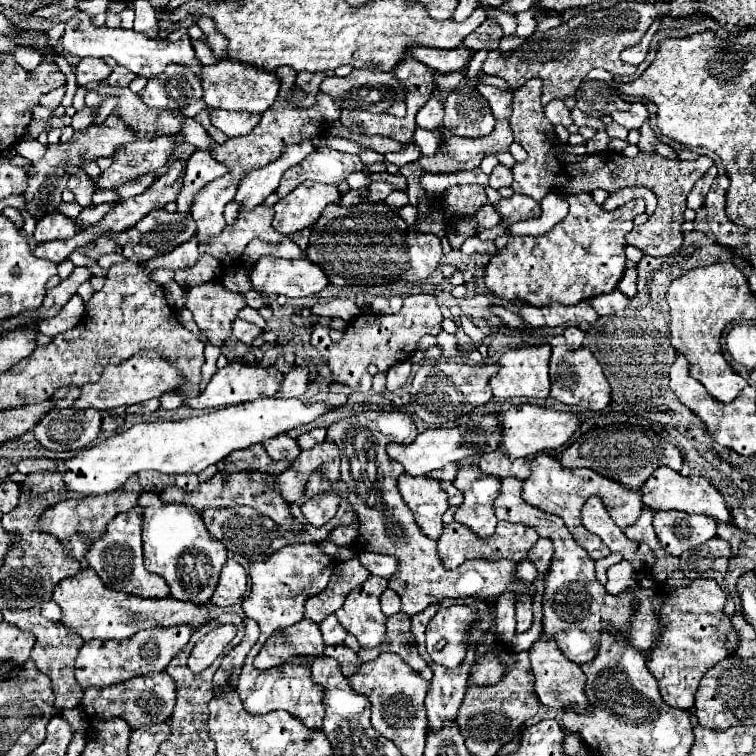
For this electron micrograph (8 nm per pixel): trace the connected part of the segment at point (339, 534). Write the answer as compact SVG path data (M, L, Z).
M355 523L355 527L337 527L335 535L331 535L331 541L335 545L355 545L355 539L359 535L357 529L359 529L359 523Z

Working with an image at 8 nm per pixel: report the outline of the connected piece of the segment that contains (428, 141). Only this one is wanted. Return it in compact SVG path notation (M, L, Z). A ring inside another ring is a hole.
M417 129L415 131L415 135L413 135L413 141L415 143L419 143L419 147L421 147L421 155L435 155L435 151L437 151L437 147L439 147L439 137L431 131L425 131L425 129Z

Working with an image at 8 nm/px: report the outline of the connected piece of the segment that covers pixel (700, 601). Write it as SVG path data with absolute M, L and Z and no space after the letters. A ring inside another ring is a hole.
M695 579L691 587L677 587L663 597L663 605L659 607L663 629L647 655L647 669L659 681L659 691L667 705L691 709L701 677L739 647L731 619L723 613L725 599L727 595L715 579Z

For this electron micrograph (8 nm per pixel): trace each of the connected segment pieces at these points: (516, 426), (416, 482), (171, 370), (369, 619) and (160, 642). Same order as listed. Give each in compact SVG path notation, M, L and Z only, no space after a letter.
M517 405L507 413L499 413L499 421L503 423L503 443L501 451L509 451L511 459L529 457L543 451L553 451L569 443L571 435L581 427L581 419L571 411L555 411L541 405Z
M401 475L397 487L403 501L411 509L419 529L429 539L439 539L443 531L441 517L449 509L447 493L441 489L441 483L437 479Z
M139 351L131 359L123 361L121 365L105 367L101 379L97 383L87 383L81 387L81 397L75 401L75 409L87 409L93 407L97 411L109 411L117 407L127 407L135 403L143 403L153 397L161 397L163 393L179 391L185 383L179 369L175 369L167 359L159 357L157 351Z
M371 575L363 585L355 587L343 607L335 611L343 629L357 637L363 649L377 647L385 639L385 621L381 613L379 597L387 589L387 579Z
M177 625L177 627L155 627L147 631L139 631L125 641L87 641L77 657L75 673L77 681L83 689L87 687L107 687L113 683L127 681L137 675L149 675L165 671L169 661L189 643L193 627Z

